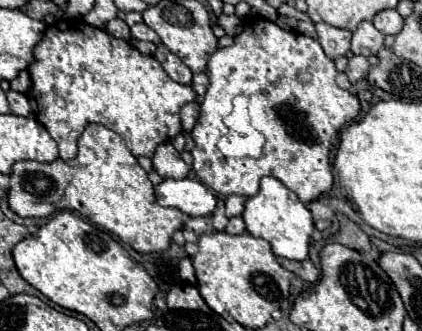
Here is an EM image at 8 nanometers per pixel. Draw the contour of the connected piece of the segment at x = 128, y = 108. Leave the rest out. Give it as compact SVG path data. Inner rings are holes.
M62 19L48 25L46 35L34 49L34 59L36 63L28 69L32 81L29 90L32 95L28 101L34 117L58 143L59 156L63 160L76 157L78 139L86 123L102 123L122 135L134 157L152 157L160 143L170 143L182 131L180 109L196 99L196 91L190 85L172 81L154 57L146 57L124 39L116 39L104 29L92 27L78 19Z

